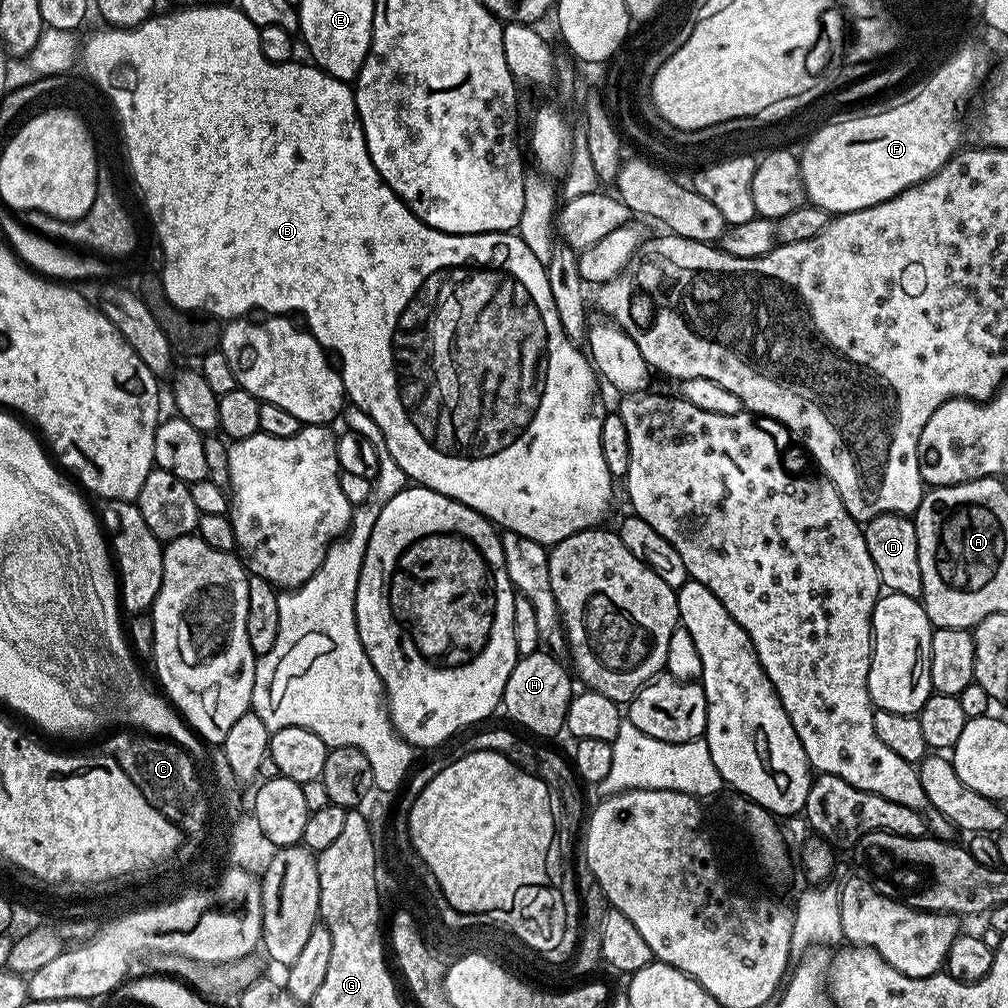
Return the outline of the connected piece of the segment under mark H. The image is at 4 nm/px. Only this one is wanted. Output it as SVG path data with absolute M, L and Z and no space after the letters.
M547 650L521 656L517 659L514 670L510 670L510 678L506 682L503 711L508 711L513 725L521 724L526 731L533 732L536 736L556 736L565 731L566 714L574 695L573 677L569 669L564 669L556 660L559 659Z

